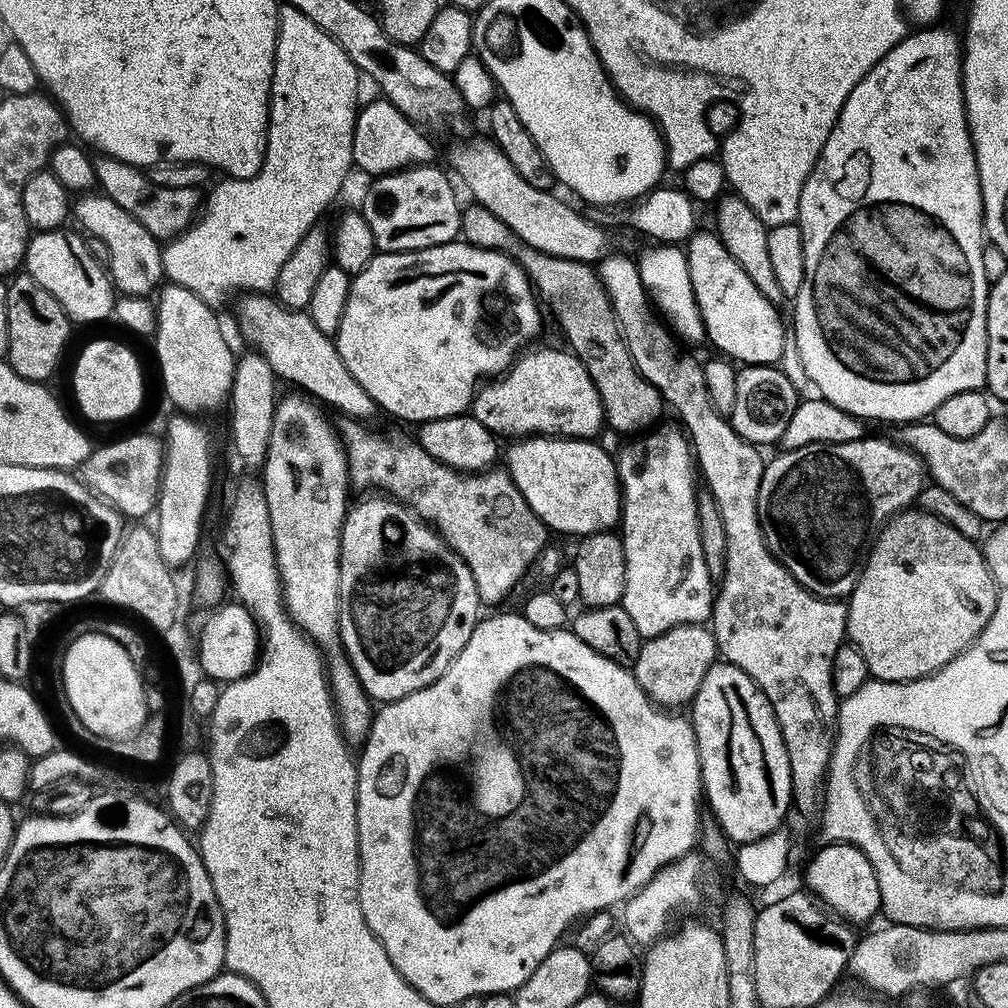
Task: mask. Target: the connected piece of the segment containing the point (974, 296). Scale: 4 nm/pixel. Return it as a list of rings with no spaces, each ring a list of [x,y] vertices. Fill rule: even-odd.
[[[928,26],[923,30],[916,30],[920,32],[914,33],[915,31],[913,31],[911,34],[905,35],[904,39],[898,42],[898,46],[891,48],[868,71],[866,78],[862,78],[862,82],[858,82],[858,86],[854,86],[854,90],[850,90],[850,98],[846,98],[846,102],[840,111],[840,117],[836,119],[836,125],[832,127],[830,134],[826,138],[826,146],[822,146],[822,154],[817,158],[810,178],[802,186],[798,223],[802,230],[802,242],[804,243],[806,278],[802,278],[802,290],[798,290],[798,294],[794,298],[794,304],[796,304],[796,352],[800,355],[800,364],[804,367],[805,374],[812,379],[813,386],[820,391],[817,393],[823,399],[830,401],[834,406],[846,410],[852,416],[859,416],[865,422],[871,422],[871,420],[920,422],[925,418],[931,417],[935,408],[942,406],[942,402],[946,402],[946,398],[954,398],[954,394],[975,392],[983,389],[987,382],[987,300],[990,275],[988,276],[987,270],[984,269],[984,244],[986,248],[986,237],[984,234],[984,203],[982,202],[982,194],[980,193],[980,175],[978,174],[978,166],[976,165],[976,151],[972,145],[972,135],[968,129],[968,115],[964,109],[962,36],[959,31],[951,32],[948,28],[940,27]]]

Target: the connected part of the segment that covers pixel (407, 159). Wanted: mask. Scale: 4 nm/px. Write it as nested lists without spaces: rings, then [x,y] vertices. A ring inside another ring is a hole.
[[[375,98],[356,113],[354,134],[352,135],[352,162],[368,178],[388,176],[392,172],[401,172],[403,168],[428,166],[433,163],[436,148],[427,140],[425,129],[419,128],[398,106],[383,98]]]

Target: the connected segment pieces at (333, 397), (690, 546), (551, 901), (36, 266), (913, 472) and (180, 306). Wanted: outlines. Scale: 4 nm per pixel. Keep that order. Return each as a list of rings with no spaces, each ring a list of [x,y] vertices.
[[[248,294],[241,300],[244,301],[236,316],[240,332],[252,343],[249,345],[270,362],[281,381],[297,384],[301,393],[315,398],[329,409],[337,408],[341,417],[368,422],[372,415],[377,415],[374,398],[370,398],[370,394],[358,386],[358,378],[346,370],[346,362],[342,362],[333,337],[323,333],[307,311],[294,312],[268,294]]]
[[[675,423],[665,428],[653,427],[623,445],[616,452],[616,476],[622,489],[622,539],[626,550],[626,582],[623,606],[630,614],[641,637],[657,636],[674,626],[704,624],[712,615],[714,581],[702,558],[702,541],[698,539],[698,465],[691,443]]]
[[[502,612],[498,616],[485,615],[477,623],[476,629],[470,634],[470,642],[450,662],[450,666],[436,679],[433,684],[410,694],[401,700],[393,700],[385,703],[384,708],[375,713],[372,718],[372,729],[367,740],[364,741],[358,752],[358,767],[356,769],[356,825],[358,826],[358,846],[360,847],[360,885],[358,886],[358,898],[362,906],[362,918],[366,918],[366,926],[378,938],[378,942],[386,950],[394,970],[402,974],[404,981],[418,994],[422,994],[430,1002],[438,1006],[444,1004],[460,1004],[471,996],[483,998],[492,992],[515,993],[517,988],[542,966],[542,958],[546,958],[552,949],[561,943],[560,935],[571,929],[573,925],[591,916],[594,912],[615,909],[634,895],[640,888],[646,886],[660,870],[667,864],[682,858],[686,853],[697,847],[702,831],[702,819],[700,820],[700,804],[702,808],[702,781],[700,778],[700,759],[698,758],[698,746],[696,735],[692,729],[692,721],[687,715],[676,716],[675,711],[665,710],[648,699],[648,695],[638,686],[635,676],[625,665],[614,662],[602,654],[598,654],[582,638],[578,638],[567,627],[558,629],[539,629],[532,626],[523,614],[516,612]]]
[[[68,231],[36,232],[28,241],[28,249],[24,251],[23,267],[27,275],[32,276],[38,286],[42,286],[42,290],[50,290],[50,294],[54,294],[69,321],[96,324],[113,315],[113,283],[109,273],[98,266],[98,262],[94,262],[94,254],[86,250],[85,237],[79,231]]]
[[[855,440],[845,444],[811,444],[798,450],[781,451],[780,456],[769,459],[764,466],[762,482],[758,486],[758,522],[762,530],[762,538],[770,550],[772,557],[797,580],[808,592],[821,596],[823,600],[840,600],[852,595],[854,586],[862,574],[864,565],[868,563],[868,555],[872,553],[872,545],[884,529],[885,524],[898,512],[911,509],[919,501],[921,490],[926,487],[926,469],[923,460],[910,448],[899,442],[888,440]]]
[[[165,283],[159,289],[158,295],[154,300],[156,306],[156,330],[154,333],[154,341],[156,340],[156,360],[160,363],[160,380],[164,383],[164,392],[168,395],[168,400],[173,404],[174,409],[185,414],[200,414],[198,412],[212,412],[215,408],[223,409],[232,390],[232,379],[234,378],[234,370],[236,369],[237,357],[232,356],[232,348],[228,345],[228,340],[224,337],[224,332],[220,329],[220,320],[217,309],[211,308],[206,302],[202,302],[202,298],[198,298],[198,294],[194,294],[190,290],[186,290],[181,284]]]

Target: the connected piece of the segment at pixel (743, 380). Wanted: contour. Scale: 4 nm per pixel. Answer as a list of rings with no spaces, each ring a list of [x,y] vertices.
[[[749,364],[741,367],[736,374],[738,391],[734,397],[734,410],[730,413],[732,429],[757,446],[775,445],[780,441],[786,426],[790,426],[790,417],[798,403],[791,378],[780,370],[770,364]]]

